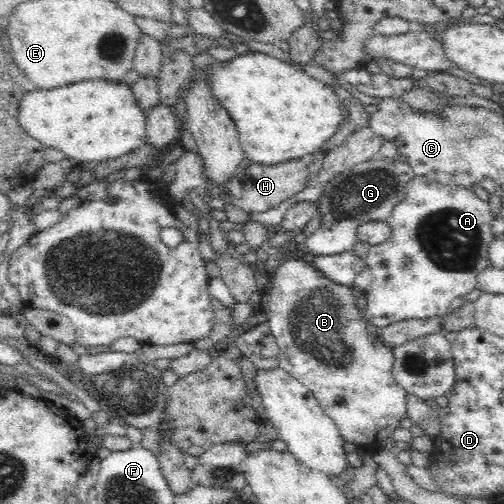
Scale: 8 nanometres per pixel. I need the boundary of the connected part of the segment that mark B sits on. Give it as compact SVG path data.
M286 255L272 274L272 282L265 314L272 337L278 342L280 368L309 390L324 413L334 421L344 442L360 447L376 442L380 448L392 446L392 434L400 428L401 420L408 418L408 394L393 375L393 348L380 341L378 328L374 334L369 331L374 326L370 325L364 310L357 306L353 286L338 284L322 275L314 264Z

